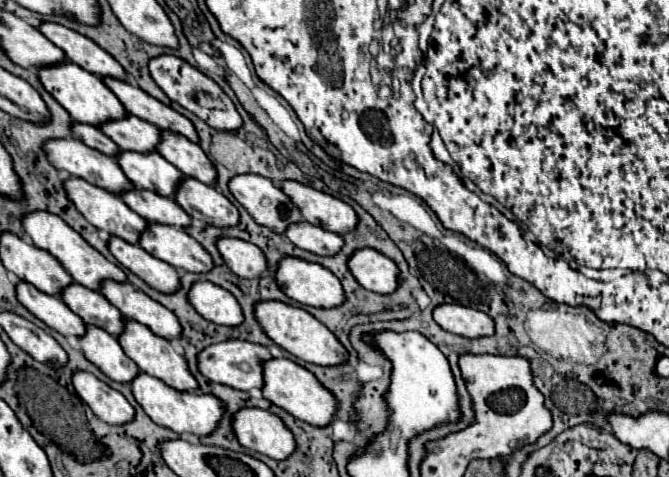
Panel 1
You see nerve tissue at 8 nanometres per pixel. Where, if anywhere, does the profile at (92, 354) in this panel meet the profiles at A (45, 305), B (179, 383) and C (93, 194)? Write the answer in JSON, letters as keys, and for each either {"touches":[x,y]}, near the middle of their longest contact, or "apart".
{"A":{"touches":[85,332]},"B":{"touches":[128,355]},"C":"apart"}

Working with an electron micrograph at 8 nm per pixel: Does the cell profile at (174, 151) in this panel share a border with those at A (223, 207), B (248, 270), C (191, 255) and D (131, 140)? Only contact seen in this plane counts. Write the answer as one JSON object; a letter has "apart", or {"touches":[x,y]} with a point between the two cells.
{"A":{"touches":[200,181]},"B":"apart","C":"apart","D":{"touches":[159,141]}}

